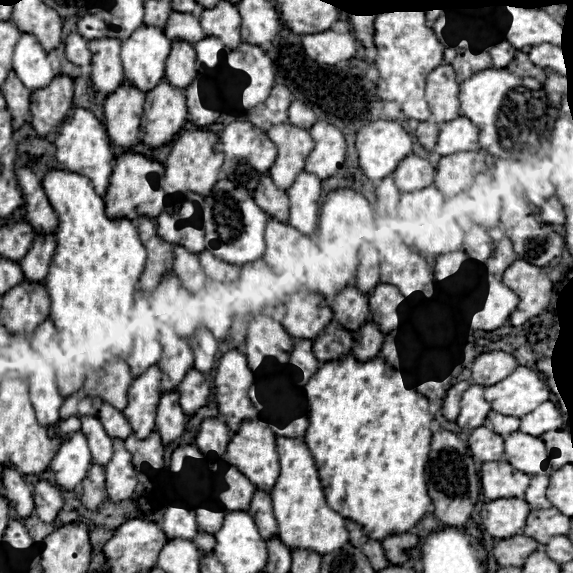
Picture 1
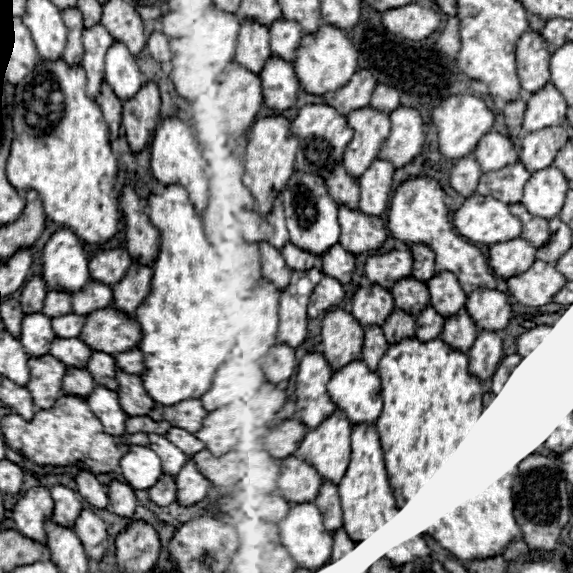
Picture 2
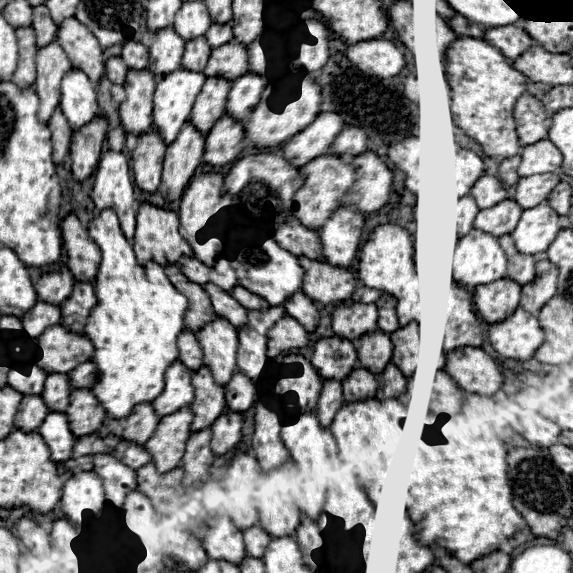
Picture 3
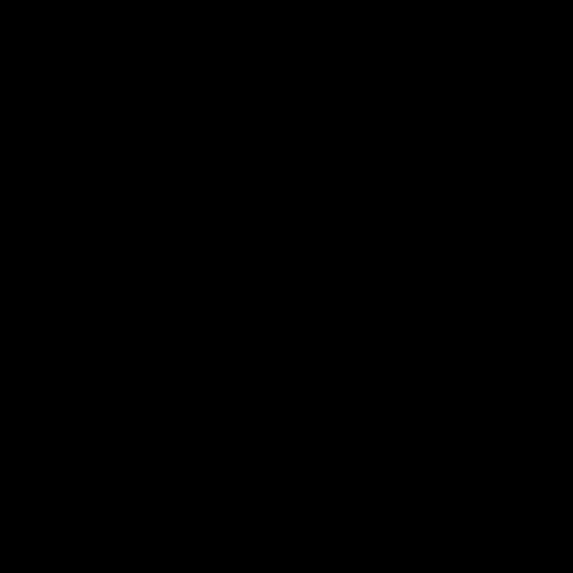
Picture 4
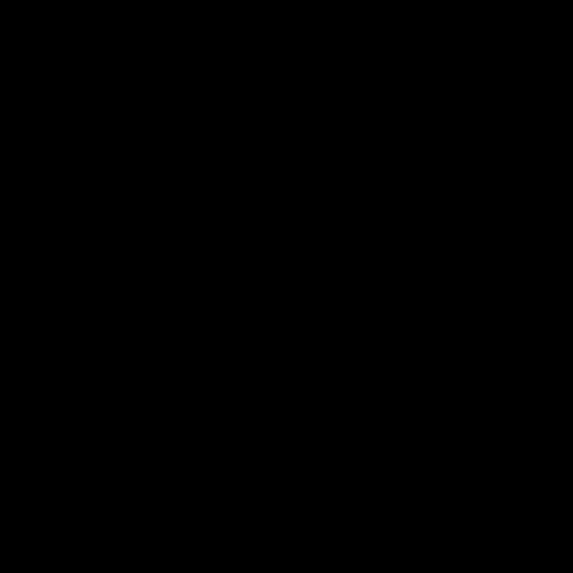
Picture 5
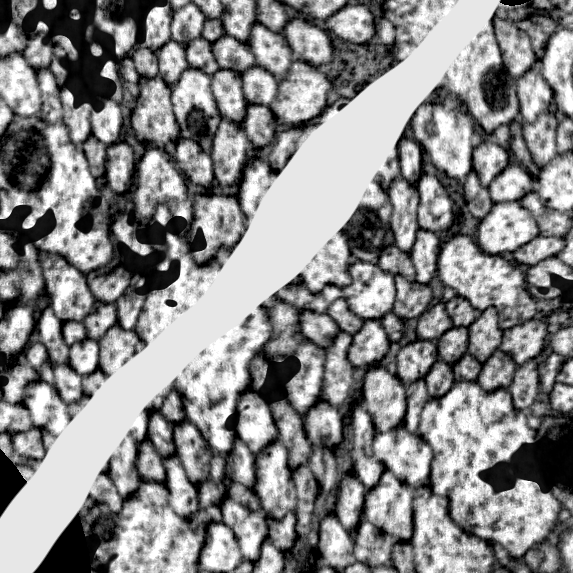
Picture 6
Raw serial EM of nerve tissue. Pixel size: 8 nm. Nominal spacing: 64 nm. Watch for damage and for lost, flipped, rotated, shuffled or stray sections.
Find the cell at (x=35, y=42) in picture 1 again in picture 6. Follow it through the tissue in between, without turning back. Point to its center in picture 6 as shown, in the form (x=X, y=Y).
(x=106, y=124)

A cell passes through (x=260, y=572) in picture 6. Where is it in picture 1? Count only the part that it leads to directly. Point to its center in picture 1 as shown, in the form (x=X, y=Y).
(x=121, y=479)

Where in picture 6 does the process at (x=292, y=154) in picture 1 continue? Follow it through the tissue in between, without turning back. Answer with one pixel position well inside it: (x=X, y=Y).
(x=405, y=199)

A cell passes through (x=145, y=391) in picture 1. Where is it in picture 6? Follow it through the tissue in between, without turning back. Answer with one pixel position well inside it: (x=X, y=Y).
(x=275, y=489)

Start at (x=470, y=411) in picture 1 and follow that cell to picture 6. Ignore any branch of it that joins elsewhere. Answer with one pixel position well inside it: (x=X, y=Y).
(x=565, y=397)

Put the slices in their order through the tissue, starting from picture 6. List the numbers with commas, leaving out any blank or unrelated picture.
6, 3, 2, 1

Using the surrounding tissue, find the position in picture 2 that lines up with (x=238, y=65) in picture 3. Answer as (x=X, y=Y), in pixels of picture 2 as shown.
(x=272, y=19)

